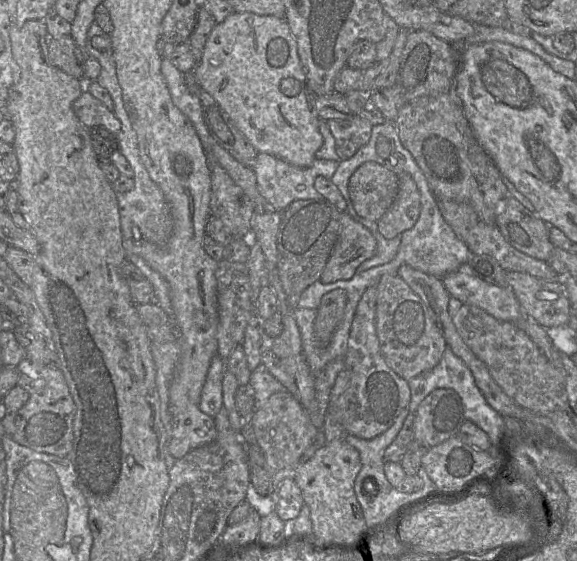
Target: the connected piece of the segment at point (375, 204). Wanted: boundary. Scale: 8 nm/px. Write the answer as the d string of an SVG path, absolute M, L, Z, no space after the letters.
M365 162L352 174L348 193L356 213L377 222L394 202L399 176L377 162Z

